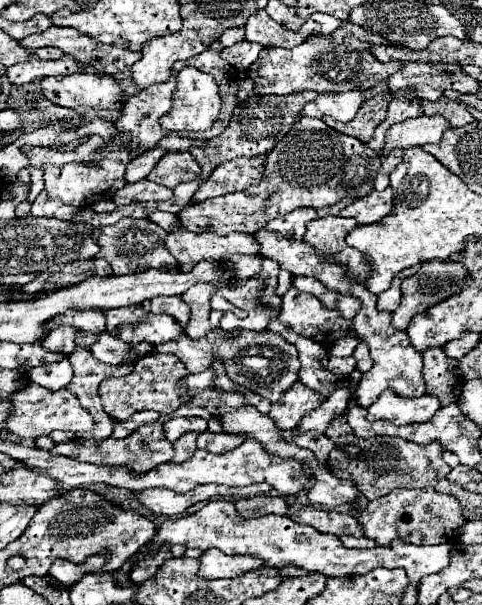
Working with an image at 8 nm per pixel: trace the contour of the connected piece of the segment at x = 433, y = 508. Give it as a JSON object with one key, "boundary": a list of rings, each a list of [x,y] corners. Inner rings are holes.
{"boundary":[[[431,486],[421,490],[397,488],[373,502],[369,502],[361,512],[359,518],[361,526],[365,528],[365,536],[373,538],[379,546],[391,544],[395,538],[403,538],[411,544],[445,544],[453,542],[457,530],[465,524],[461,514],[461,502],[451,494],[441,494]]]}

